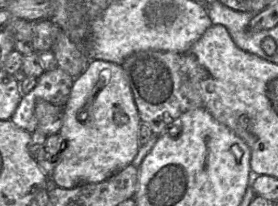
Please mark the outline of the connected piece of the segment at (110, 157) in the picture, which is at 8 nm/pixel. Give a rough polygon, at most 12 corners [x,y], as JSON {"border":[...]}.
{"border":[[90,60],[59,135],[58,187],[132,164],[142,121],[120,64]]}

